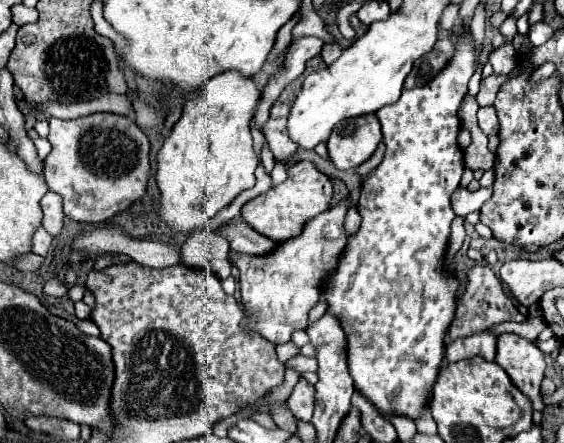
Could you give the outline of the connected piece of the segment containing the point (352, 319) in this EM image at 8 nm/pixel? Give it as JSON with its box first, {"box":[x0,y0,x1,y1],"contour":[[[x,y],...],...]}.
{"box":[320,31,476,423],"contour":[[[458,31],[456,39],[454,59],[440,75],[426,87],[404,89],[394,105],[386,105],[386,109],[376,113],[382,125],[386,153],[382,163],[362,179],[356,205],[360,227],[348,237],[336,269],[330,271],[330,277],[322,279],[320,285],[328,313],[338,317],[346,333],[348,369],[354,379],[354,389],[366,397],[384,419],[398,415],[416,423],[424,409],[428,409],[438,369],[446,357],[446,329],[450,321],[454,321],[454,309],[460,297],[460,281],[448,265],[450,225],[456,217],[450,197],[458,189],[464,171],[464,155],[456,141],[460,131],[458,105],[468,91],[466,85],[474,73],[476,59],[472,35]]]}

